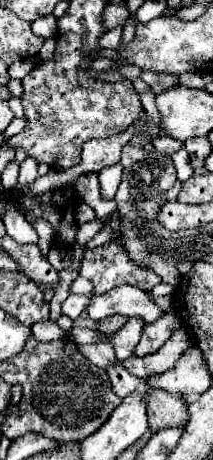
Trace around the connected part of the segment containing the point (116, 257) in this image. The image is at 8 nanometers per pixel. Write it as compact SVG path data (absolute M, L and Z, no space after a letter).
M116 242L84 250L78 274L92 282L94 294L104 294L120 284L132 284L150 292L162 280L152 268L138 266L130 260L128 252Z

